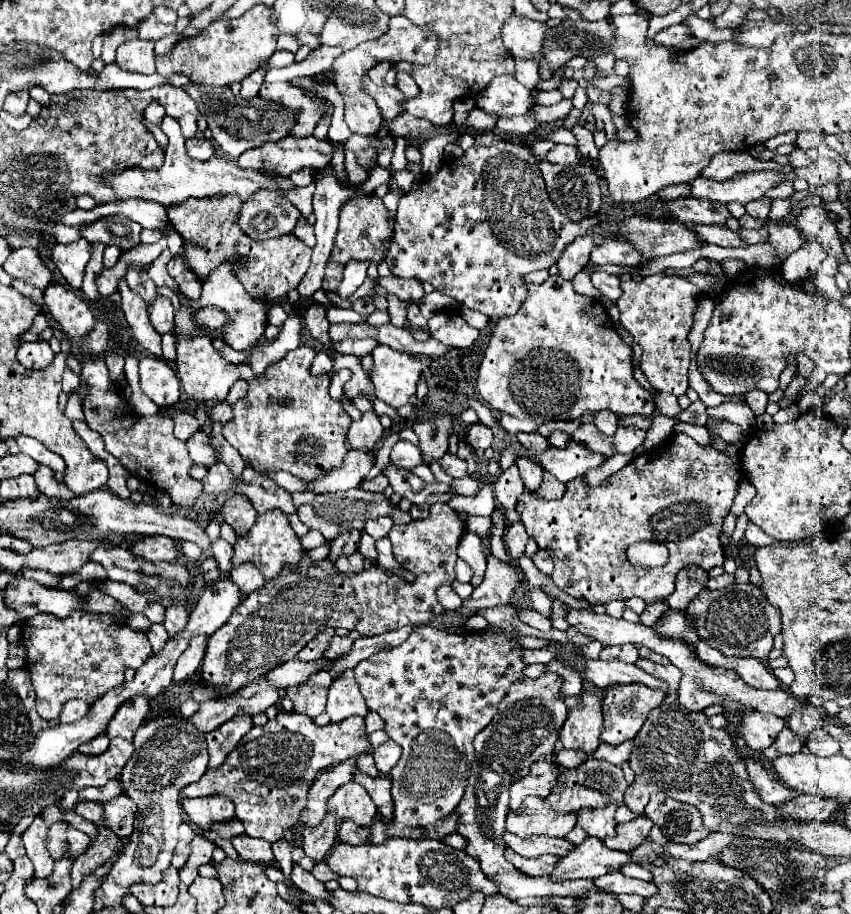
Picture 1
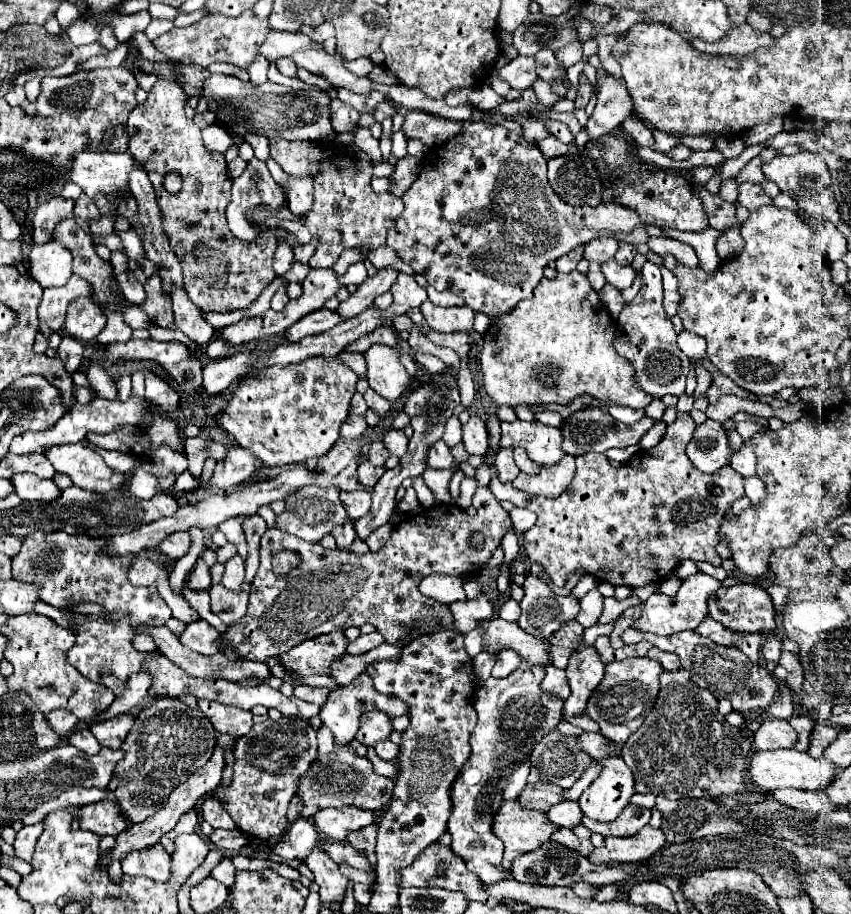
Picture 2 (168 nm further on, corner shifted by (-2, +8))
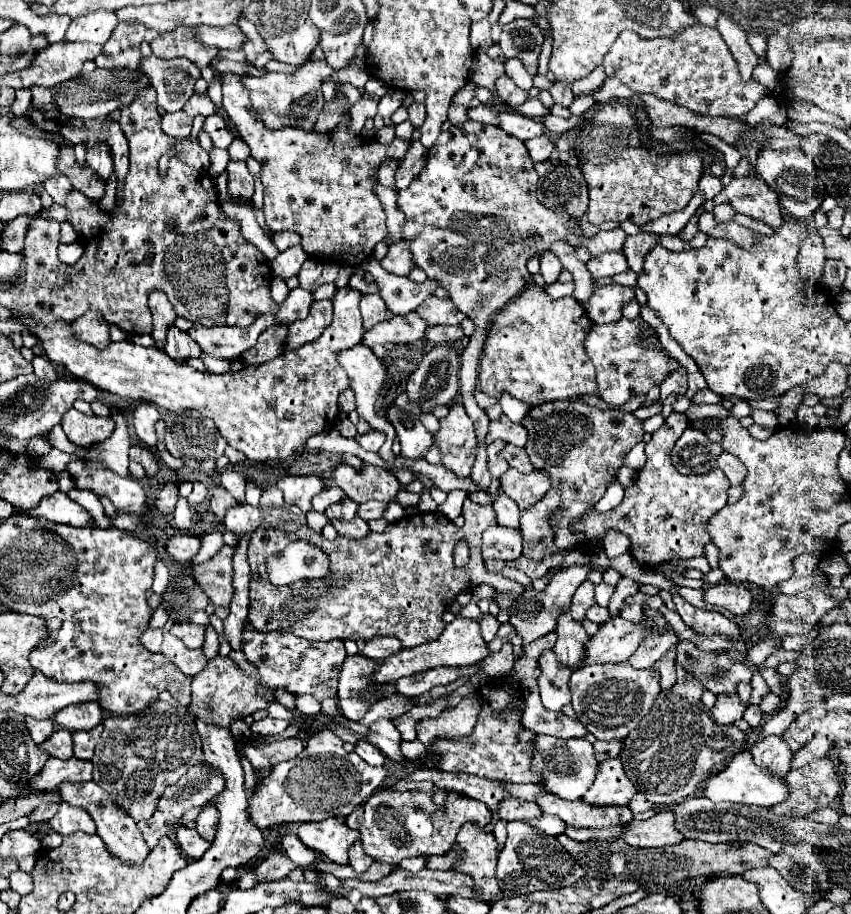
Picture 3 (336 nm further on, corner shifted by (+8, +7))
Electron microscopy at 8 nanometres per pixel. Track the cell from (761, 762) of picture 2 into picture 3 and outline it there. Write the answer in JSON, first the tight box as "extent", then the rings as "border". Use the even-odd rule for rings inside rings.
{"extent":[704,751,790,805],"border":[[[748,751],[738,753],[726,769],[712,775],[704,783],[704,795],[714,803],[726,801],[726,803],[738,803],[738,805],[778,805],[782,803],[782,799],[788,797],[788,793],[790,789],[786,785],[786,779],[770,773],[770,769],[766,767],[756,765]]]}

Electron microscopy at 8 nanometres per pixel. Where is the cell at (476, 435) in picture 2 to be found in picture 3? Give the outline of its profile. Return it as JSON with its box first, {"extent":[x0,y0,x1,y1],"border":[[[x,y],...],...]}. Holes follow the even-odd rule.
{"extent":[434,405,476,477],"border":[[[450,405],[448,417],[440,419],[440,431],[434,445],[442,451],[442,465],[452,469],[458,477],[468,477],[476,455],[476,433],[470,417],[462,405]]]}

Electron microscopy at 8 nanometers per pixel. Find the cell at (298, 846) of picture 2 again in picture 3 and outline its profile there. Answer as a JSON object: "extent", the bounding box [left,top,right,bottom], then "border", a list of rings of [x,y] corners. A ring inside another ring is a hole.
{"extent":[254,843,298,883],"border":[[[278,843],[276,847],[268,849],[266,857],[256,865],[254,871],[258,875],[258,883],[262,883],[262,881],[278,881],[278,879],[284,879],[296,867],[298,865],[292,859],[286,857],[284,847]]]}

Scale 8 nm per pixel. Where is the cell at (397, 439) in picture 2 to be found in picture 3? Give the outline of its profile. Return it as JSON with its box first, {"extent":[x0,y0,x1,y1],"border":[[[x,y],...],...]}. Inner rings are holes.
{"extent":[358,431,386,453],"border":[[[370,431],[370,433],[360,435],[360,437],[358,437],[358,443],[362,445],[362,449],[378,453],[378,449],[380,449],[382,443],[384,443],[384,439],[386,439],[386,435],[384,435],[382,431]]]}

